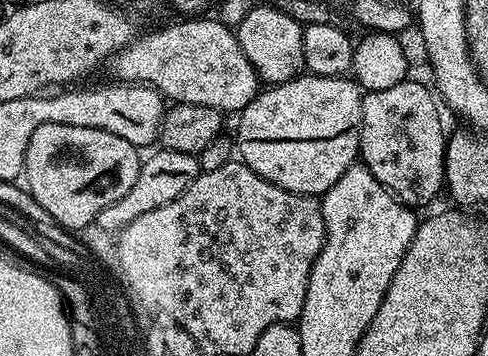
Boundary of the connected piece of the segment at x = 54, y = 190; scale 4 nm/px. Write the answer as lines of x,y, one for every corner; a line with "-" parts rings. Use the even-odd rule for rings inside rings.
44,123
28,142
24,186
64,230
82,232
108,204
116,204
142,167
139,147
112,132
92,127

